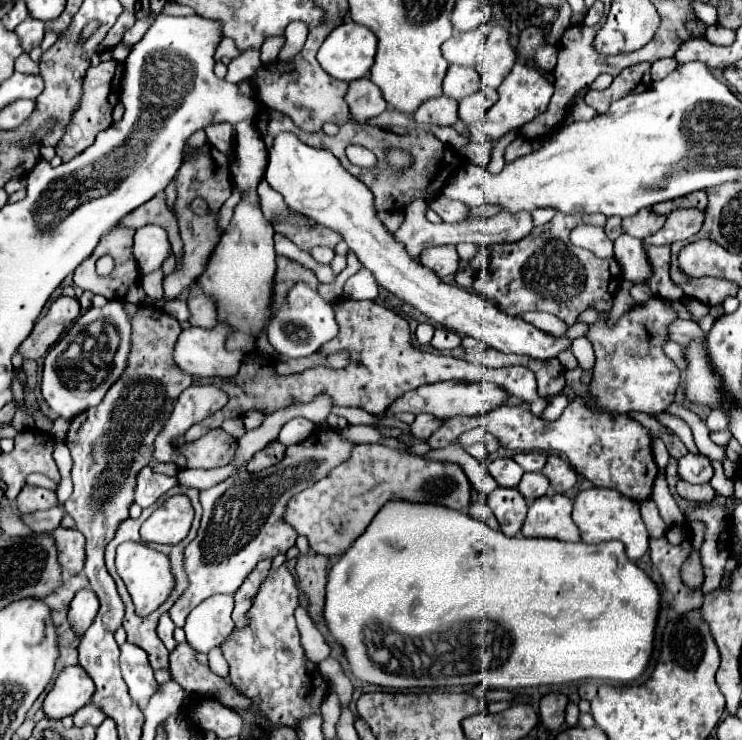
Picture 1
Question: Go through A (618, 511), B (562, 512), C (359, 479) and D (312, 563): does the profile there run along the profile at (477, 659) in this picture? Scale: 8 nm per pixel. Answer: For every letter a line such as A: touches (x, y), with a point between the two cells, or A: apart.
A: touches (612, 540)
B: touches (550, 537)
C: touches (400, 500)
D: touches (324, 596)

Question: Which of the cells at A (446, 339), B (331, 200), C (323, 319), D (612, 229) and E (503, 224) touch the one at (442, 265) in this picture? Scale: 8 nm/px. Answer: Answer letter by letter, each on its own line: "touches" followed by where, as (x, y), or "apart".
A: apart
B: touches (429, 268)
C: apart
D: apart
E: touches (435, 246)

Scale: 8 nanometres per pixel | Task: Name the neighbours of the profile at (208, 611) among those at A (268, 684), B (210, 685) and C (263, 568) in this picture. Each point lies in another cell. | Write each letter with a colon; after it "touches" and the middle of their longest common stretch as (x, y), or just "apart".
A: touches (227, 636)
B: touches (191, 647)
C: touches (232, 611)

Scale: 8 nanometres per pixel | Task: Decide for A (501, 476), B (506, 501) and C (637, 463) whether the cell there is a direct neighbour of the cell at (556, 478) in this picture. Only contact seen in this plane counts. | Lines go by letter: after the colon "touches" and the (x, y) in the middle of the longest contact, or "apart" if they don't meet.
A: apart
B: apart
C: touches (567, 461)

